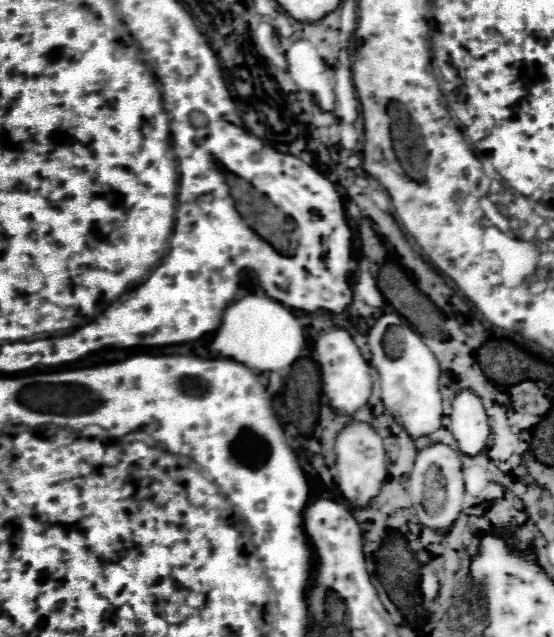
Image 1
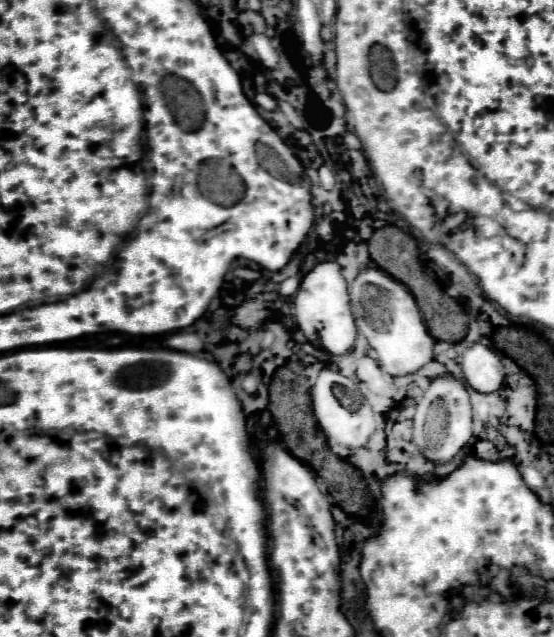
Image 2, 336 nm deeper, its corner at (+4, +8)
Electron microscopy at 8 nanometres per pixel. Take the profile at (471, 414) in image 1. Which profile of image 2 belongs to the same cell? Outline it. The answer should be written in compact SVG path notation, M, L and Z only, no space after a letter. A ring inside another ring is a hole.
M473 344L467 348L461 358L461 366L465 372L465 382L477 392L495 392L503 384L505 368L499 352L485 344Z

